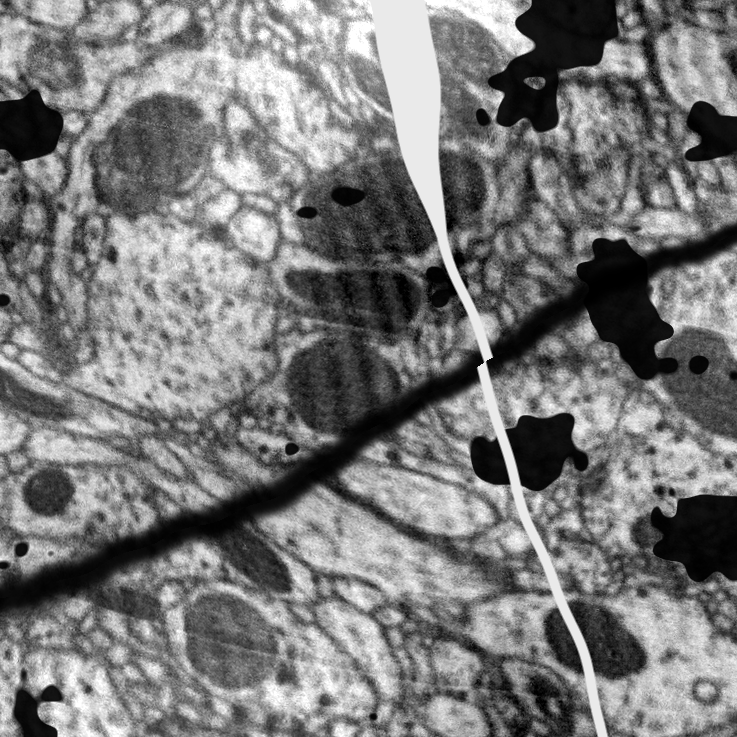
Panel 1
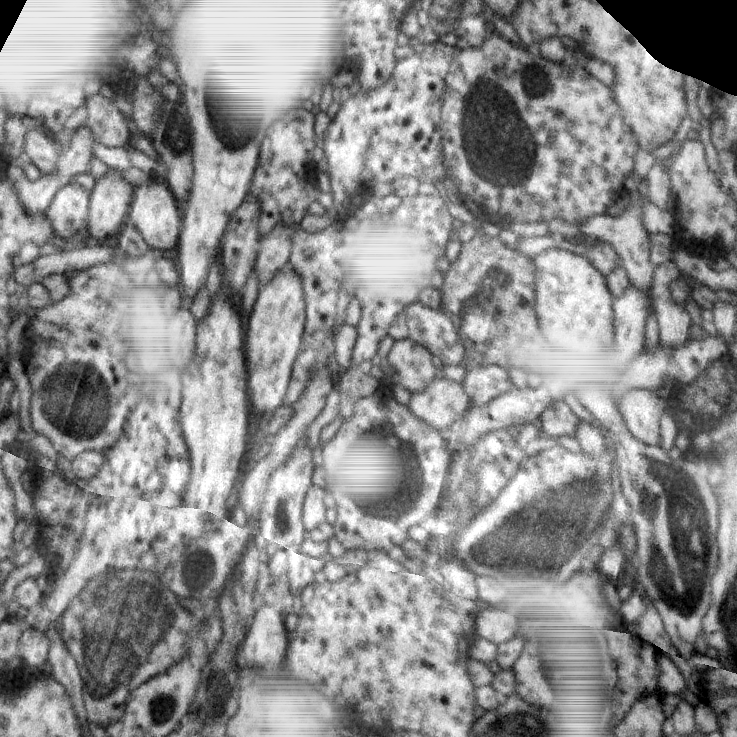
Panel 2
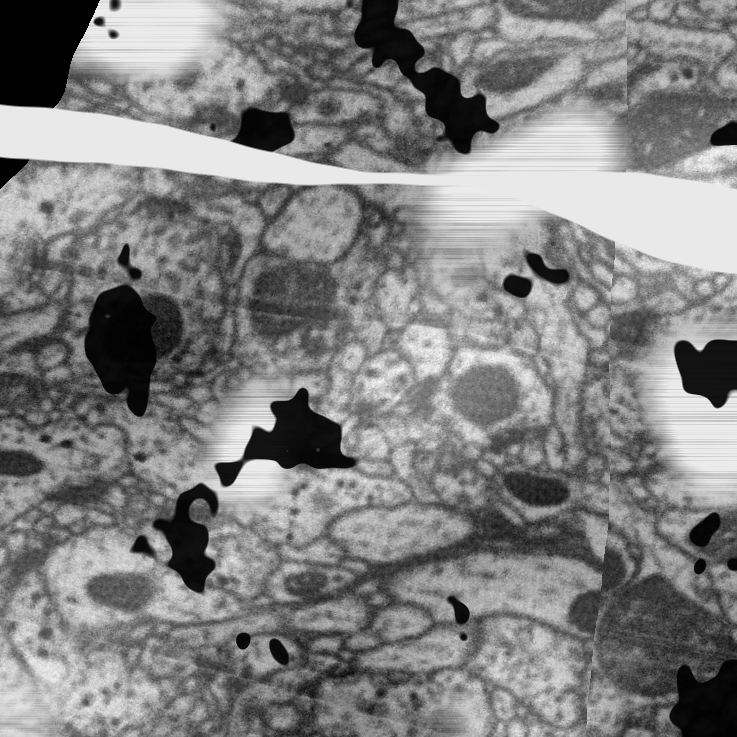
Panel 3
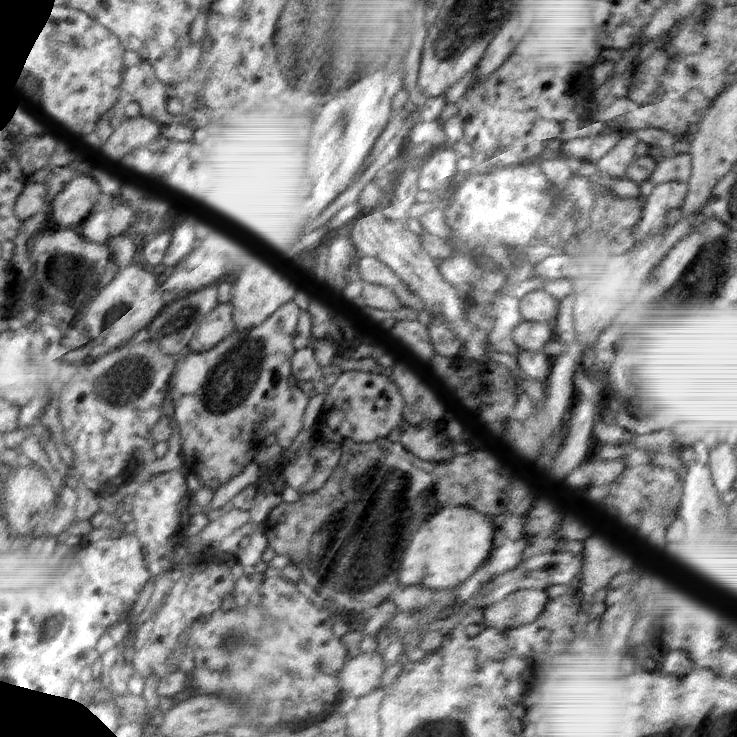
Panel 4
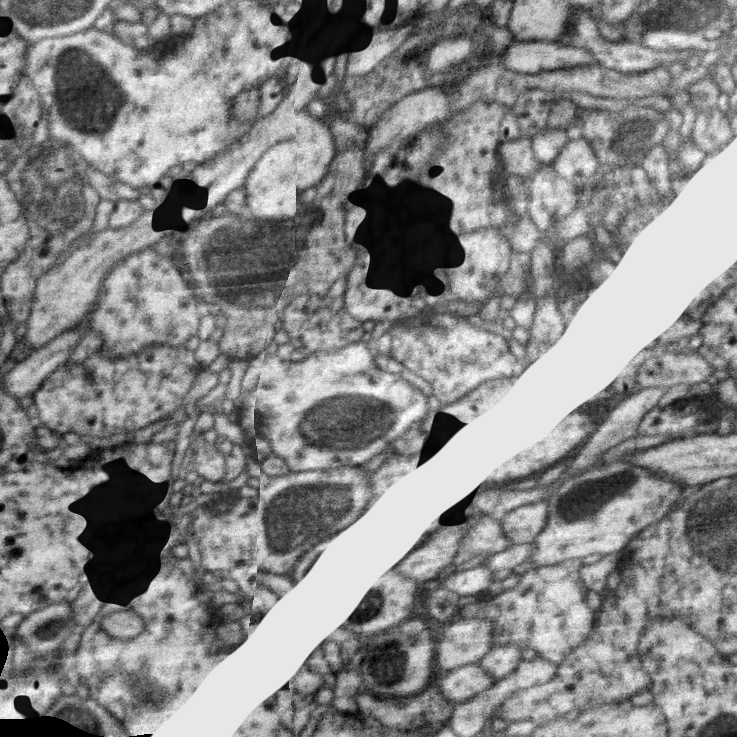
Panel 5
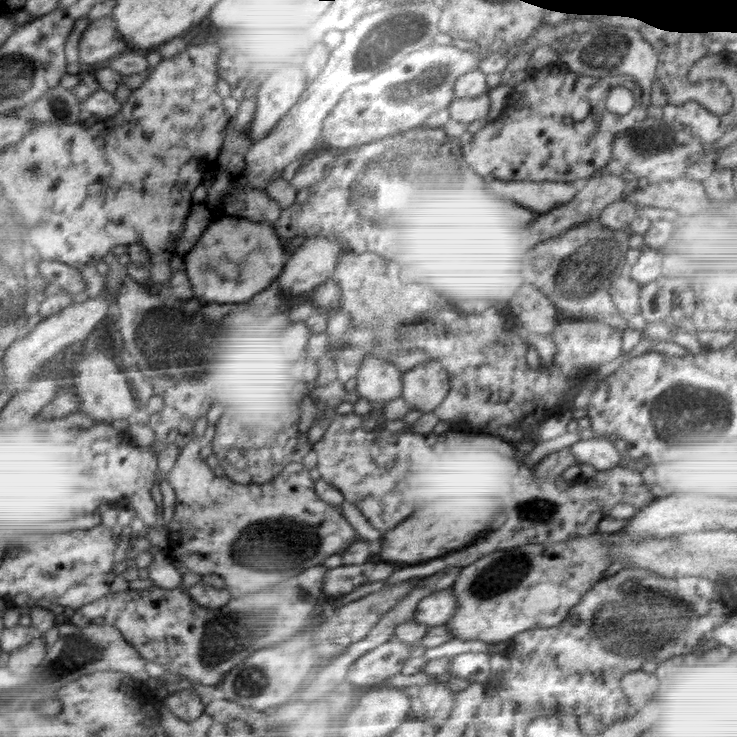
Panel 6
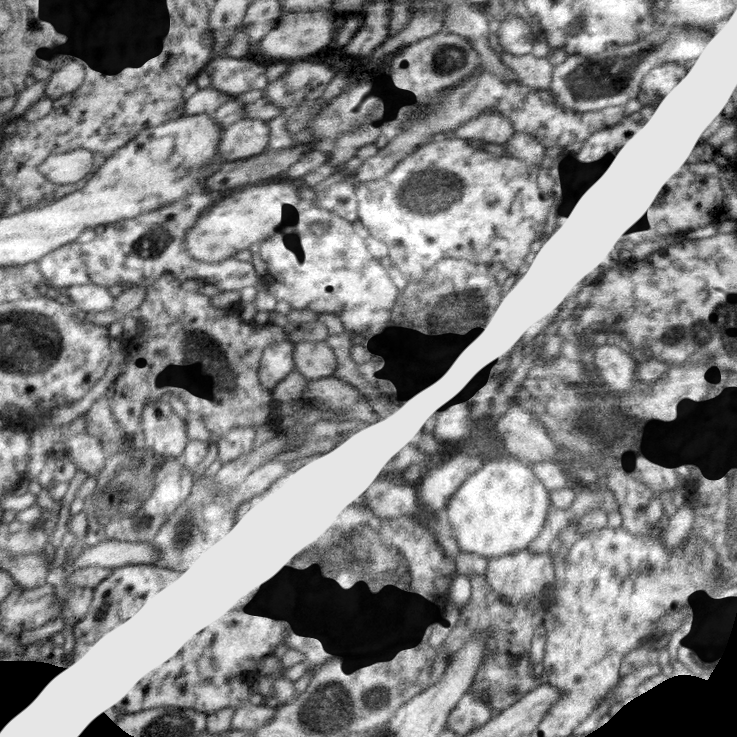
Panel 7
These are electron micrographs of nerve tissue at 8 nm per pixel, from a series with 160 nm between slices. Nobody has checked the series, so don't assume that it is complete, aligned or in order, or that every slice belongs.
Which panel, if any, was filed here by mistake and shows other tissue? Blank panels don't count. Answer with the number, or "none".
none

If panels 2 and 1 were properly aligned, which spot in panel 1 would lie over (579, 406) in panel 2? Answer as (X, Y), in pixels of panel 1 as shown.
(513, 235)

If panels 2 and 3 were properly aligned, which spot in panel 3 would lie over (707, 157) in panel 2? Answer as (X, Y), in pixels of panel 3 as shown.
(140, 79)

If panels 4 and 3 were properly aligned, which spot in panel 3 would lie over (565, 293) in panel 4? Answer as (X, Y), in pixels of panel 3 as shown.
(652, 293)

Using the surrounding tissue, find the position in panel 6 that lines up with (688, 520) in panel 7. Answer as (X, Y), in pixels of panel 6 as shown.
(61, 239)

